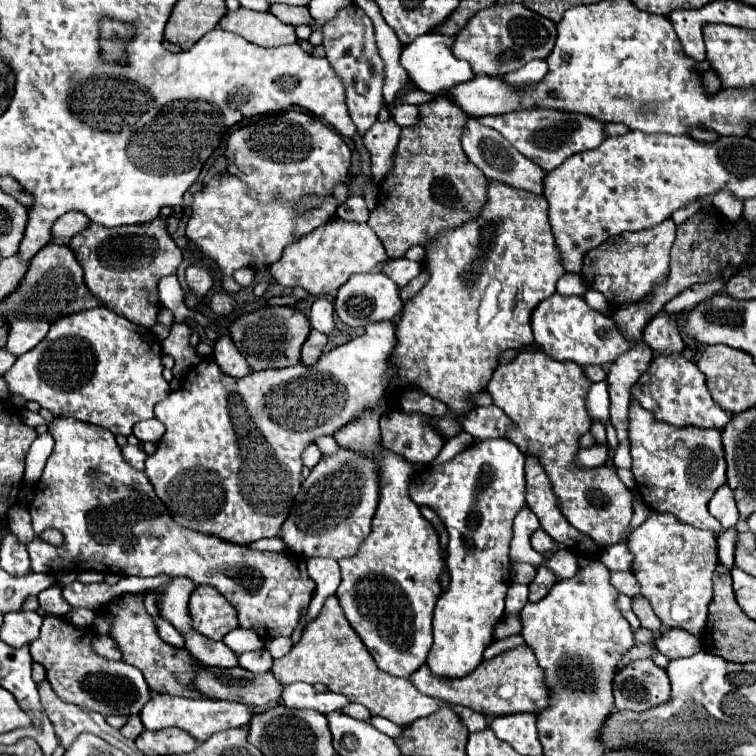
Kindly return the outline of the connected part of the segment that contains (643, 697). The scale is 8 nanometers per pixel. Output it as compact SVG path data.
M651 658L635 660L621 668L613 678L613 698L617 710L649 710L669 700L669 678Z

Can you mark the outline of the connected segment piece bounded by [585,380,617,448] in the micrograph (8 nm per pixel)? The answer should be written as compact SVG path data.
M593 382L587 398L585 398L585 406L587 406L587 414L591 416L593 422L601 422L607 428L607 442L611 448L617 448L617 436L615 436L615 428L609 420L609 386L607 382Z

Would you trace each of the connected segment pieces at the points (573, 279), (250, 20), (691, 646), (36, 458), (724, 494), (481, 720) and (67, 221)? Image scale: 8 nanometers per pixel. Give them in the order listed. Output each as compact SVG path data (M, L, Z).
M565 274L557 282L557 292L563 296L583 296L587 292L587 286L579 274Z
M239 8L235 12L227 12L219 20L219 26L227 32L235 32L243 36L247 42L265 48L297 42L295 28L277 20L271 12L255 12L255 10Z
M671 628L655 642L655 648L657 648L657 652L665 654L667 658L685 658L685 656L693 656L701 650L701 640L685 630Z
M49 432L37 436L37 440L31 444L31 448L29 448L29 452L27 452L25 457L23 479L29 480L26 484L34 485L41 478L43 468L45 468L45 462L49 458L51 450L53 450L53 436Z
M725 484L721 486L715 496L709 502L709 512L711 516L715 516L723 528L731 528L737 524L739 520L739 512L735 508L735 500L733 500L733 492L731 488Z
M449 704L457 714L459 714L459 718L461 718L461 722L469 728L469 732L477 732L477 730L483 730L485 726L487 726L487 718L483 716L483 714L479 714L479 712L473 712L473 710L469 710L469 708L461 708L461 706L453 706L453 704Z
M67 212L65 216L61 216L53 224L51 234L53 234L53 238L65 238L65 240L69 240L75 234L83 232L87 226L89 226L89 220L87 220L85 214L81 214L81 212Z

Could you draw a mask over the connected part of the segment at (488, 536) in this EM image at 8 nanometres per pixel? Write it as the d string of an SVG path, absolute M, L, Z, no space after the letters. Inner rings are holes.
M483 440L475 442L465 452L459 452L453 460L427 466L415 474L409 486L409 496L415 504L429 506L437 512L441 522L449 532L447 546L447 570L451 576L449 588L439 596L433 616L433 646L427 656L427 666L433 674L443 678L461 678L473 672L481 660L485 648L493 642L495 624L503 618L505 610L505 594L511 584L511 562L509 562L509 544L511 544L511 526L513 518L519 512L521 504L525 504L525 454L505 440Z

